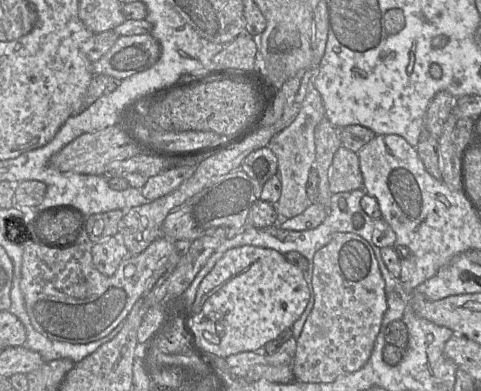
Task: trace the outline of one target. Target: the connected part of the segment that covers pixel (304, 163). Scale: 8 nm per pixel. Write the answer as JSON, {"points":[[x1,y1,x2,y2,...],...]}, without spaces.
{"points":[[310,82,296,119,277,134,268,145,277,156,279,177,282,183,281,197,276,202,278,223,280,219,290,219,298,216,311,205,307,196,307,181,312,168,316,168,315,128,325,117,326,113,321,94,316,89,314,82]]}

